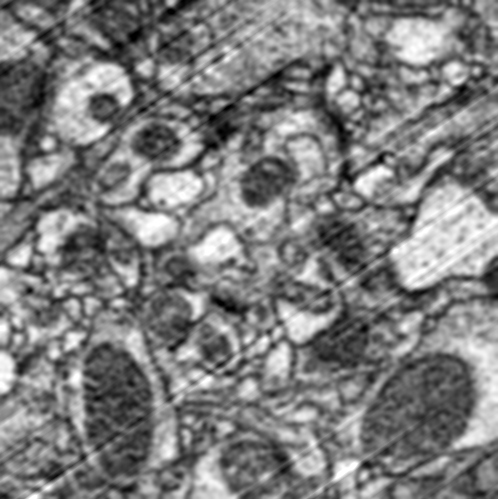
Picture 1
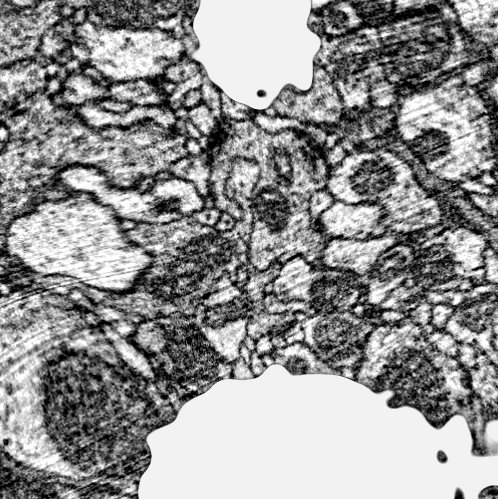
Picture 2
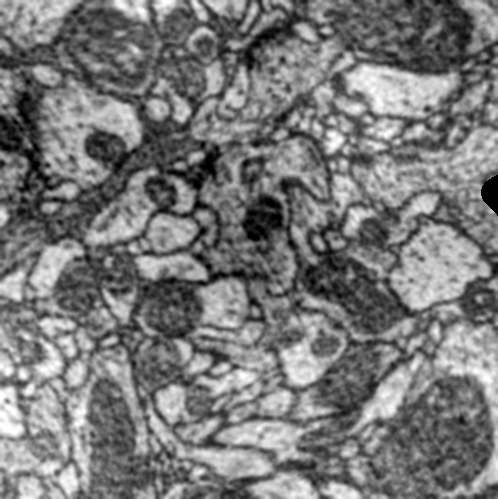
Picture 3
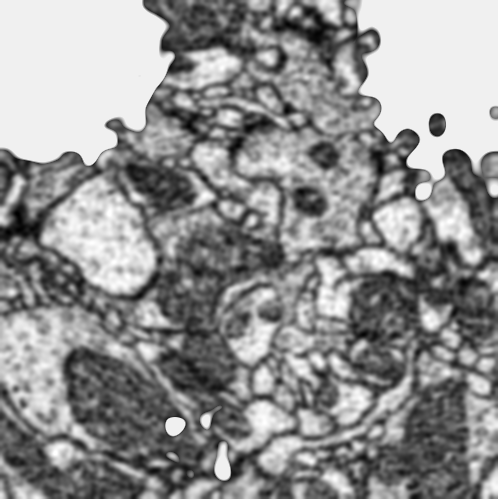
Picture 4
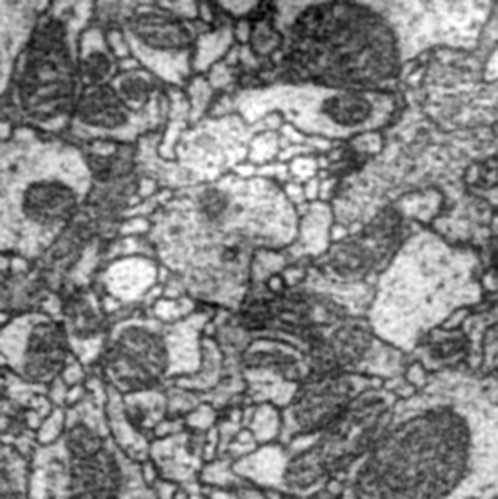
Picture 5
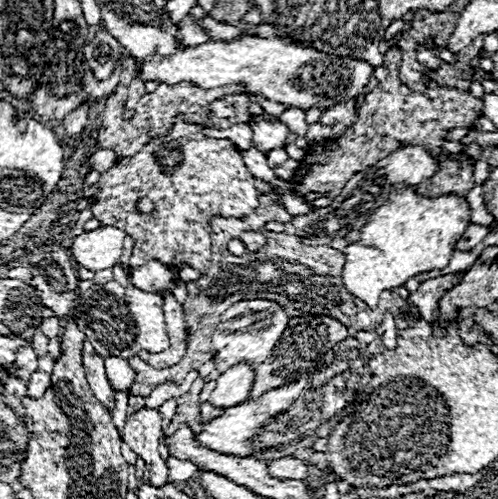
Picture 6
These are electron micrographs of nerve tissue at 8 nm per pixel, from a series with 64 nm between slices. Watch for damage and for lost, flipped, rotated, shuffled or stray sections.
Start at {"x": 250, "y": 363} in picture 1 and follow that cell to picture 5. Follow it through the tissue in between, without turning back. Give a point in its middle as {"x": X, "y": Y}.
{"x": 244, "y": 444}

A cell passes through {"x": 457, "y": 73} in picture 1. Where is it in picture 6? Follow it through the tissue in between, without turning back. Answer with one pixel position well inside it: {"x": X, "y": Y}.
{"x": 346, "y": 113}

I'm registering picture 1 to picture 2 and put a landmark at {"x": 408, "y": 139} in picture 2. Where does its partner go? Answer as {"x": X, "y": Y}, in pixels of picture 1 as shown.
{"x": 125, "y": 104}

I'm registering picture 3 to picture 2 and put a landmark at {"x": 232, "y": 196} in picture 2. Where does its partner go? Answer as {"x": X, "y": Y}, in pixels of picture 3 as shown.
{"x": 311, "y": 212}

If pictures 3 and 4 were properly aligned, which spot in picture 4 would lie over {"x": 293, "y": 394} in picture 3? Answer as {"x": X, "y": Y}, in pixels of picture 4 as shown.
{"x": 256, "y": 377}

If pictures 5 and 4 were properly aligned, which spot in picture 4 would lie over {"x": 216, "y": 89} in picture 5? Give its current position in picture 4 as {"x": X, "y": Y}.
{"x": 310, "y": 42}

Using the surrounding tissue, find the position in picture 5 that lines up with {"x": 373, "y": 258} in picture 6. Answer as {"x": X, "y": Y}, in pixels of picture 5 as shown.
{"x": 404, "y": 296}

